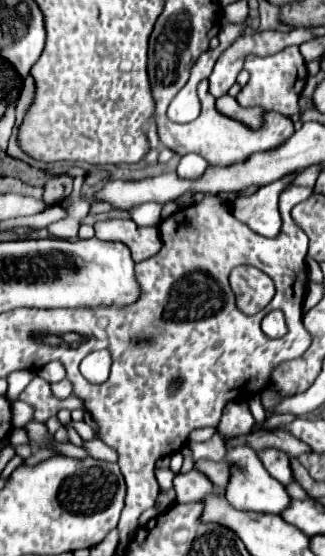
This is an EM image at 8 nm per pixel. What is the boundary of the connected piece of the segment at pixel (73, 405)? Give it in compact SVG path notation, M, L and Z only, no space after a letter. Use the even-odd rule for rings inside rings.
M35 377L19 395L19 401L25 401L35 407L35 421L47 421L49 417L57 415L61 409L70 408L70 410L83 409L83 401L77 396L72 395L67 399L57 399L49 383L41 377Z

